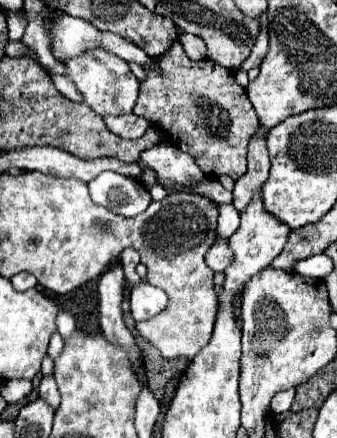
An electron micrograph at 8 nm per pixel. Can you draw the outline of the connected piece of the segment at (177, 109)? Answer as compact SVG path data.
M179 42L163 58L155 58L155 62L159 62L161 76L145 70L147 80L141 82L139 102L133 112L149 122L159 122L171 142L193 156L209 178L227 174L237 180L243 176L247 170L249 140L261 126L245 88L235 82L235 72L223 70L223 66L215 66L207 58L203 62L191 62Z

